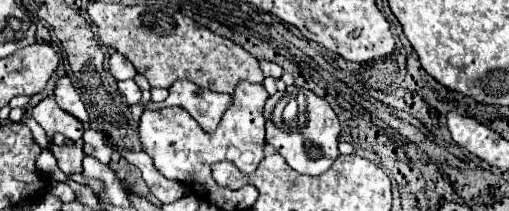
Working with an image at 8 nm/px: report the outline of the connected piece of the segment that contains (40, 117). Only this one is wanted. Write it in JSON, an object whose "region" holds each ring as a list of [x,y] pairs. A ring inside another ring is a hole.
{"region":[[[47,96],[45,100],[41,100],[35,108],[33,108],[33,118],[39,122],[39,126],[47,132],[47,136],[53,134],[63,134],[65,138],[71,140],[79,140],[85,132],[85,126],[81,120],[73,118],[69,112],[61,110],[55,102],[53,96]]]}

